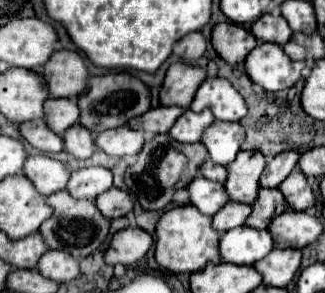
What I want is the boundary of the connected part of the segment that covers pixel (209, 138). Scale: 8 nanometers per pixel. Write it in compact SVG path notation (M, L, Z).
M213 121L201 137L201 143L205 145L209 159L217 165L229 165L235 161L235 155L239 153L239 147L243 143L243 127L239 123L227 123L227 121Z

